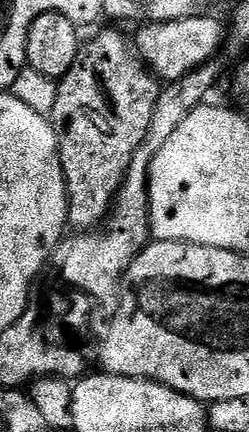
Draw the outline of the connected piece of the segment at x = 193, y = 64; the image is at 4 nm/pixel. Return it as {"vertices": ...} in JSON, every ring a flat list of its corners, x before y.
{"vertices":[[183,18,173,22,149,21,134,34,134,49,139,54,144,65,156,75,157,79,165,83,176,82,186,76,194,68,205,66,217,57,222,50,222,43,226,38,226,30,216,18]]}

